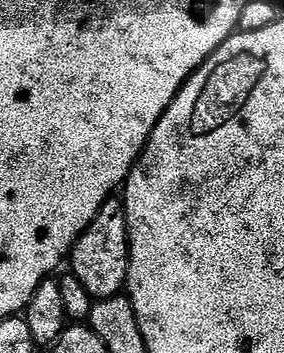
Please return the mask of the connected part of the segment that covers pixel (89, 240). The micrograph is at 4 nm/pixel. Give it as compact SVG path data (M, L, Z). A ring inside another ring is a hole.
M111 198L104 202L100 214L74 243L74 249L68 254L68 268L73 276L80 278L80 283L90 296L103 300L119 295L125 289L129 265L130 231L126 206L121 199Z

